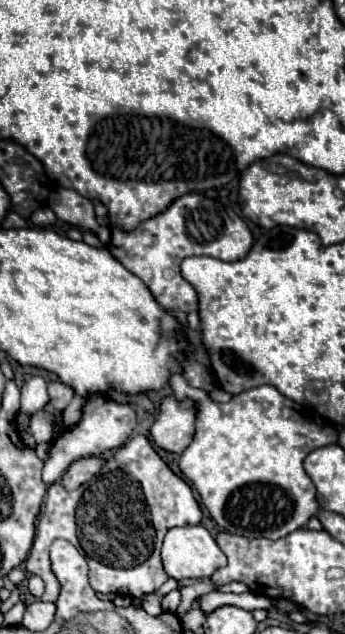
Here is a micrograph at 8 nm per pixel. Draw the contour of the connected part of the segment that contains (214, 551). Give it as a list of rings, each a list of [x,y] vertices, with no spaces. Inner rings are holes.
[[[201,524],[197,526],[183,526],[183,528],[171,528],[163,540],[161,548],[161,560],[163,568],[169,578],[183,580],[183,578],[209,578],[217,568],[227,564],[227,556],[223,550],[217,546],[213,536],[203,528]]]

